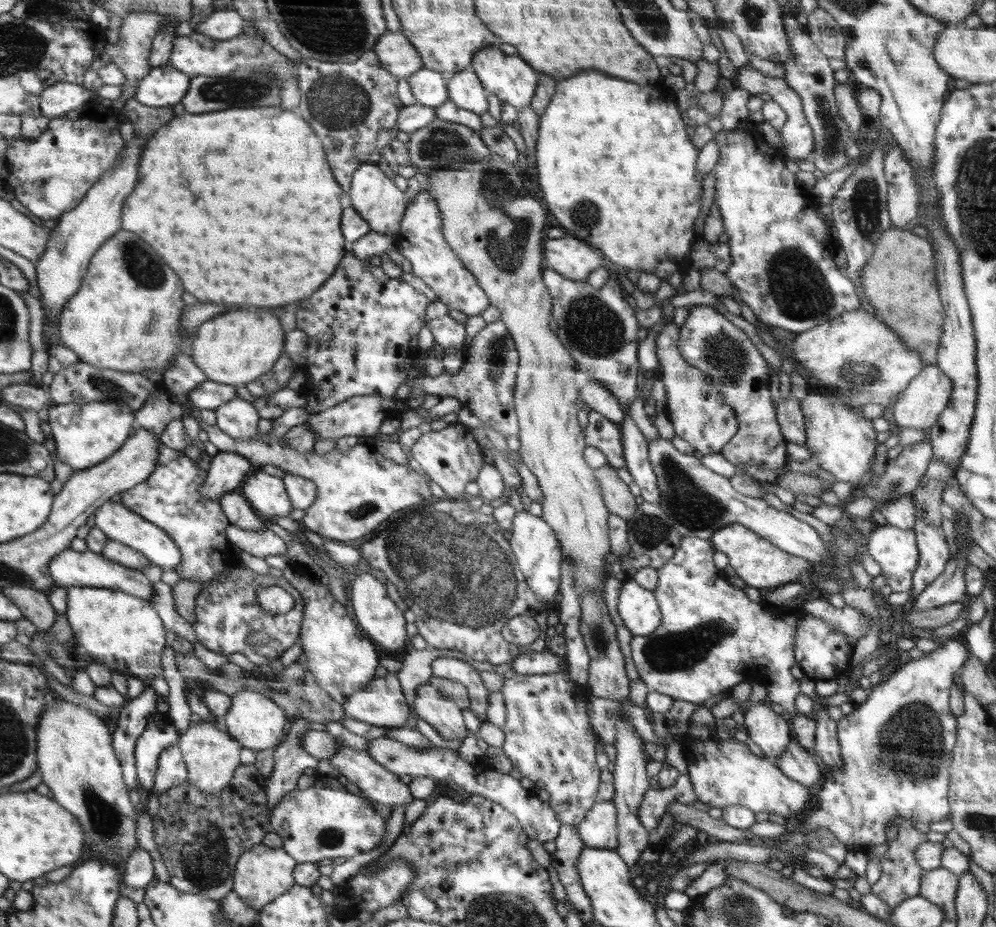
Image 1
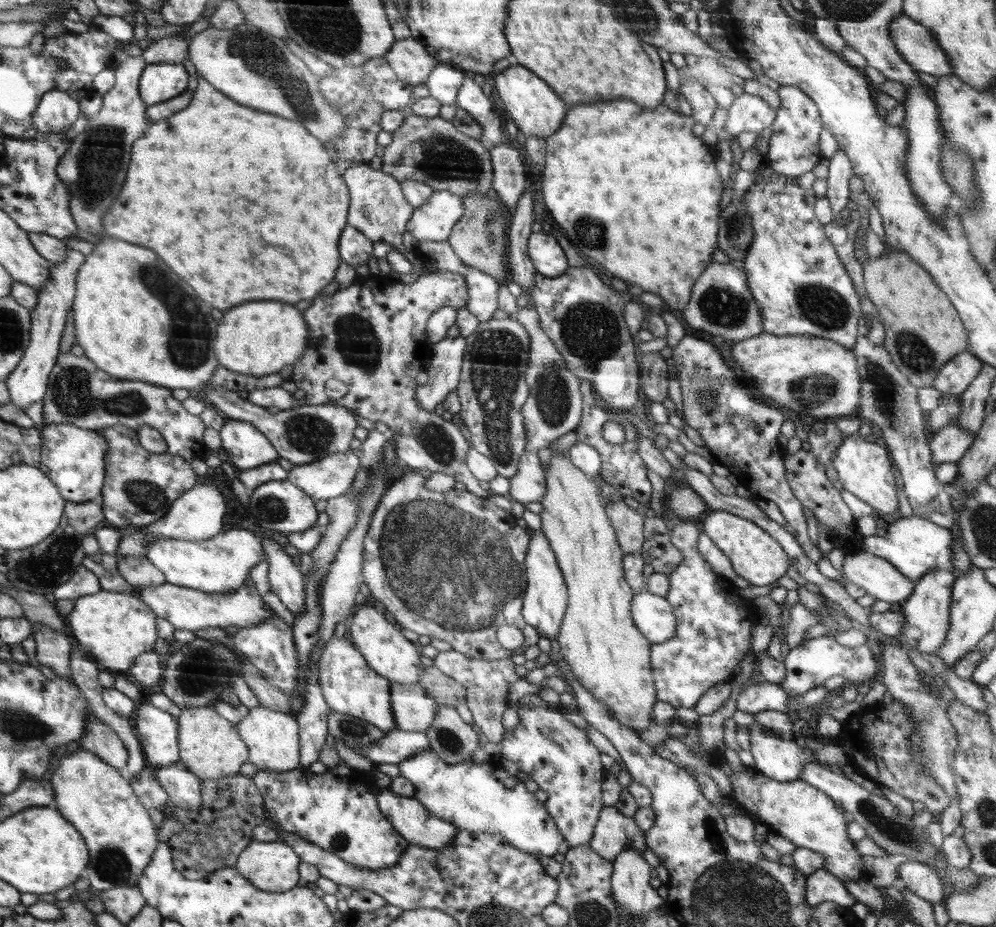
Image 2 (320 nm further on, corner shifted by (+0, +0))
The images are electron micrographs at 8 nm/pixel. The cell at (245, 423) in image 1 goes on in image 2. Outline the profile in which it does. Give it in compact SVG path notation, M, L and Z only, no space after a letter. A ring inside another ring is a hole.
M226 418L225 423L219 430L219 435L221 436L221 450L226 452L227 458L238 470L263 466L263 464L273 462L280 457L269 437L249 422Z

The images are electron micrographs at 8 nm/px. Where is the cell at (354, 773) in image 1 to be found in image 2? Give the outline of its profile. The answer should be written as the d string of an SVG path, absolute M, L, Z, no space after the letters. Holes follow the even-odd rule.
M388 789L378 794L377 800L381 812L392 822L393 827L409 841L409 844L417 844L436 850L443 850L453 844L453 840L457 836L457 827L450 824L449 821L442 820L441 817L434 816L421 801L416 800L413 796L400 796Z

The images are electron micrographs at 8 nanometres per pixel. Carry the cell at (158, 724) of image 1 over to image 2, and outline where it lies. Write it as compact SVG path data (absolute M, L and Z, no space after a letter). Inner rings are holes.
M148 700L135 712L137 735L141 740L148 766L160 767L179 761L178 717L154 707Z

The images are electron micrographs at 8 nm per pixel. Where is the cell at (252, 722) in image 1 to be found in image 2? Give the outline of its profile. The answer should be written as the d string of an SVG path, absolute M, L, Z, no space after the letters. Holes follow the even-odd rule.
M259 705L258 708L250 708L248 714L236 725L243 740L249 745L250 762L259 770L289 772L300 767L300 726L297 724L295 714L284 714Z

